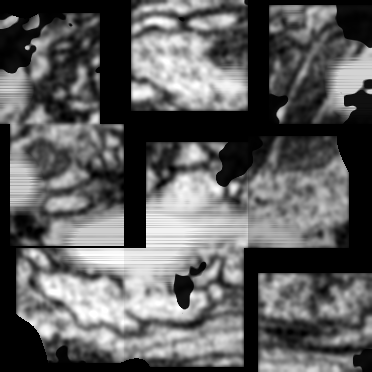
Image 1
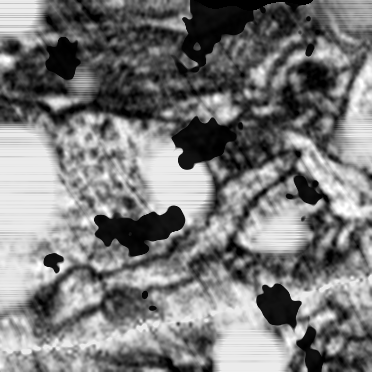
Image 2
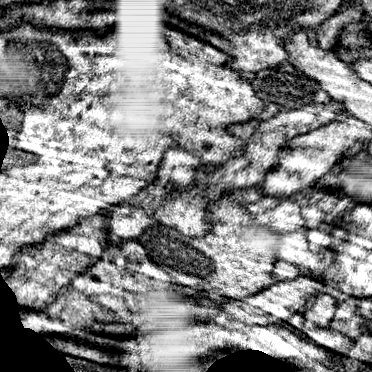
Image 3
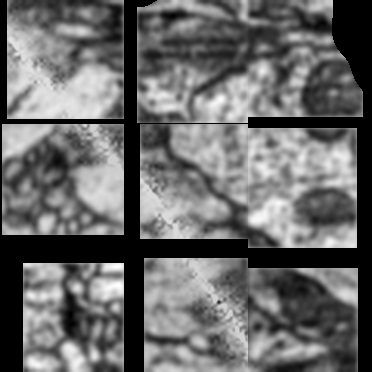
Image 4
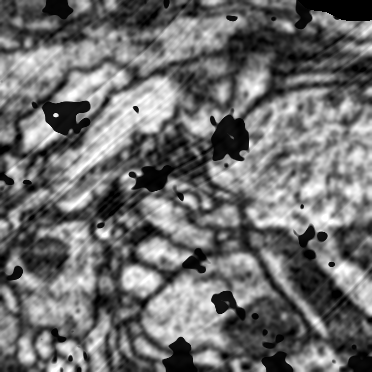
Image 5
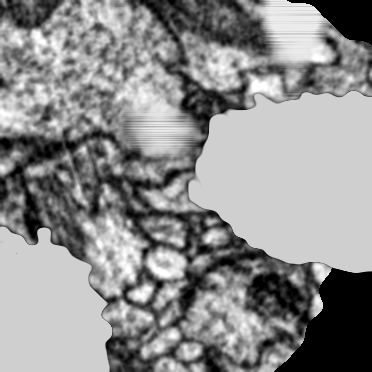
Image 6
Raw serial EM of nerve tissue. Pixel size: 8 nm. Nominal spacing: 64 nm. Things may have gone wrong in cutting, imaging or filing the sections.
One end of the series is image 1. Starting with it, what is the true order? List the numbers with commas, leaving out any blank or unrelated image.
1, 5, 4, 6, 3, 2

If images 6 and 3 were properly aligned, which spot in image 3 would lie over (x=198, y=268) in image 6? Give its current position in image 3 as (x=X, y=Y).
(x=316, y=235)

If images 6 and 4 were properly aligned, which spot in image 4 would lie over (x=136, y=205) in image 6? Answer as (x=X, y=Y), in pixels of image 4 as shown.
(x=147, y=226)

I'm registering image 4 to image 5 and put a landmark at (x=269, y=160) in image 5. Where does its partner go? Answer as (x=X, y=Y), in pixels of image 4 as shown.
(x=224, y=129)

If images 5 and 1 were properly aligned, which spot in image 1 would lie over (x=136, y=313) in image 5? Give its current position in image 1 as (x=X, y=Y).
(x=86, y=101)

